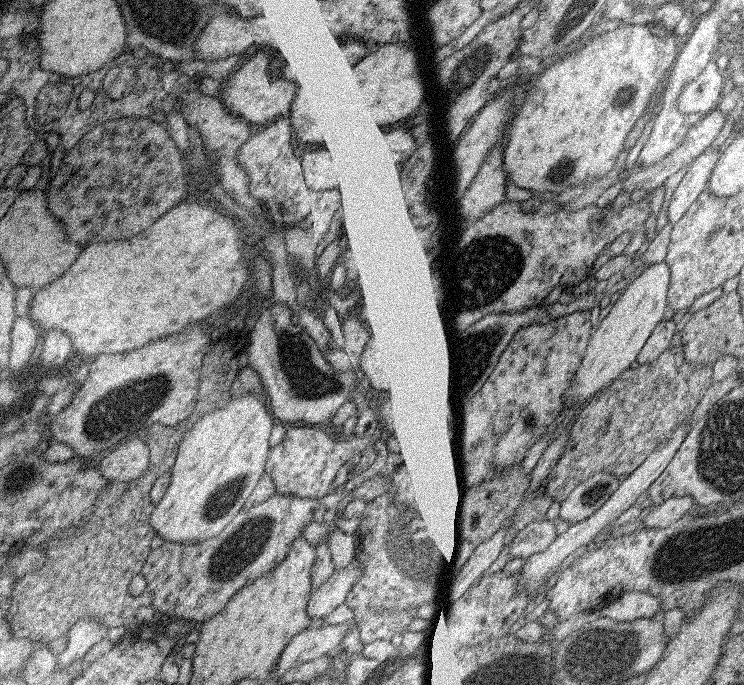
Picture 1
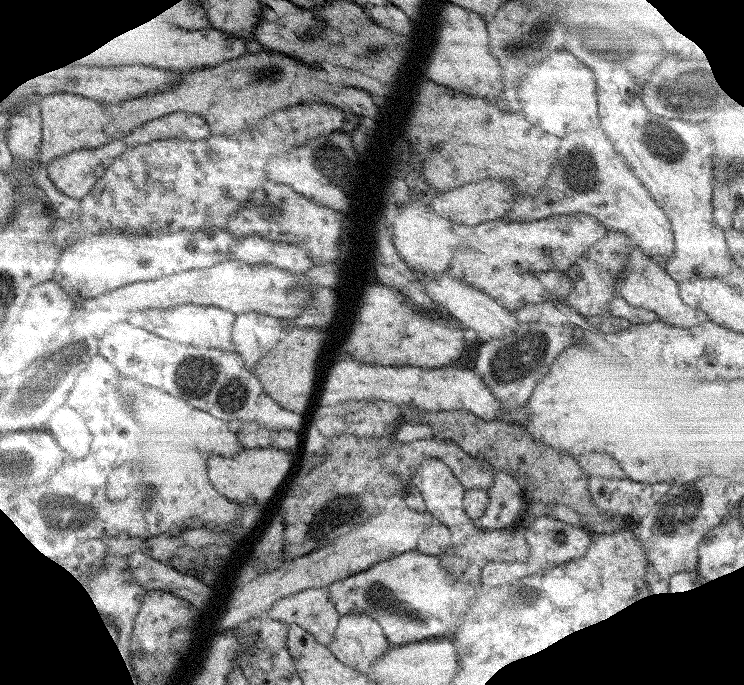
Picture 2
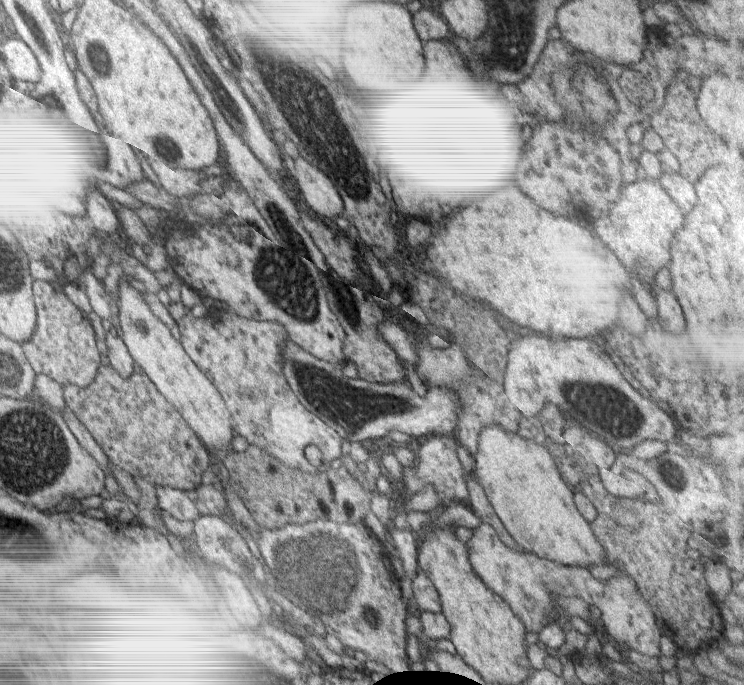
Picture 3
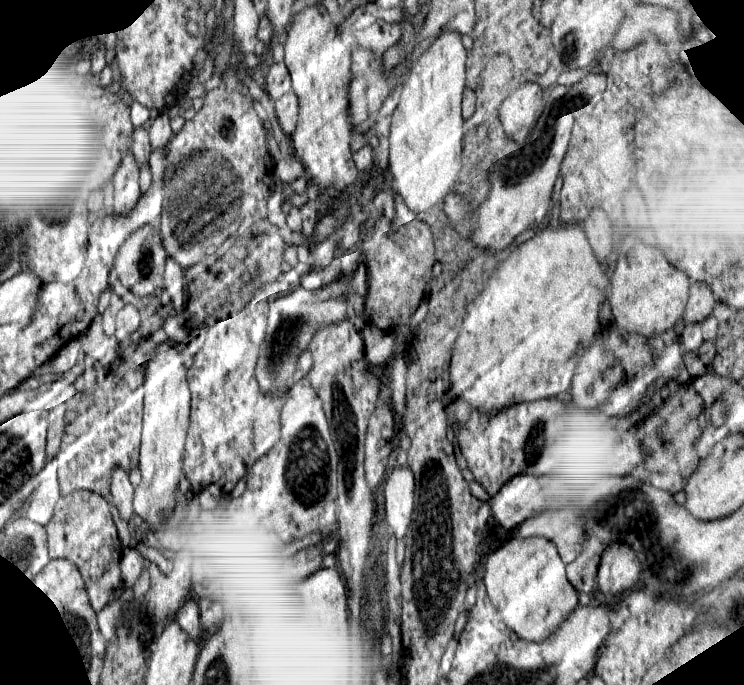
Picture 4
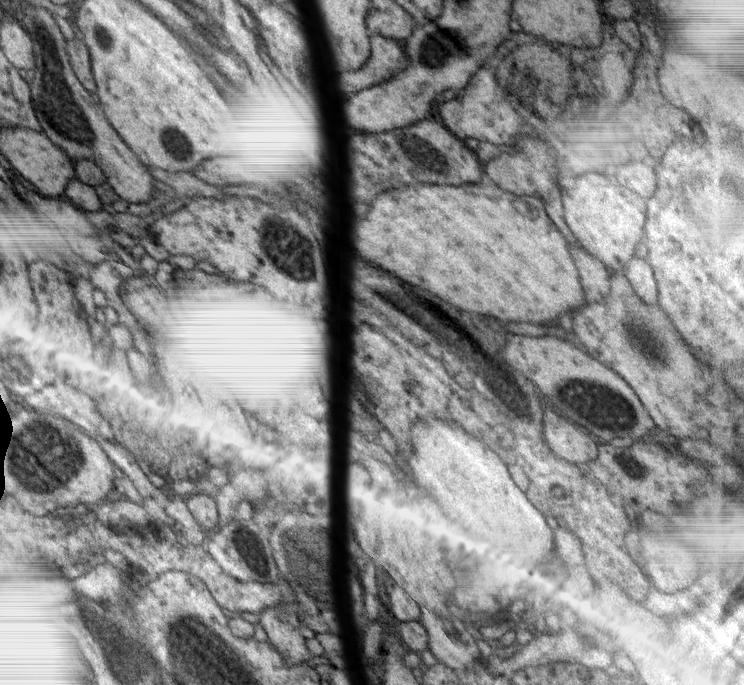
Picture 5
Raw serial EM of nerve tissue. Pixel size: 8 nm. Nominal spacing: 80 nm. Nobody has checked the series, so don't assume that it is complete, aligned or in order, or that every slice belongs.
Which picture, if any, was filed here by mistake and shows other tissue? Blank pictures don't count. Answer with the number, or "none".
2

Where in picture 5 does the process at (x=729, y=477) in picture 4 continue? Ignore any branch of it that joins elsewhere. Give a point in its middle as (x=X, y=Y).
(x=562, y=17)

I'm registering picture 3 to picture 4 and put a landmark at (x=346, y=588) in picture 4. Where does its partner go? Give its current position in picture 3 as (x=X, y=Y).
(x=218, y=136)

